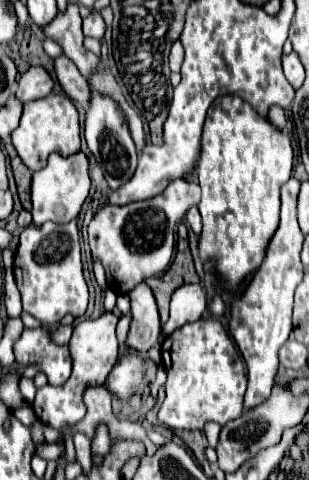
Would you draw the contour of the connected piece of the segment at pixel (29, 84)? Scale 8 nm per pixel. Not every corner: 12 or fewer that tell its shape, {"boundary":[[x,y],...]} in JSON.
{"boundary":[[29,67],[17,97],[27,103],[53,91],[43,67]]}

